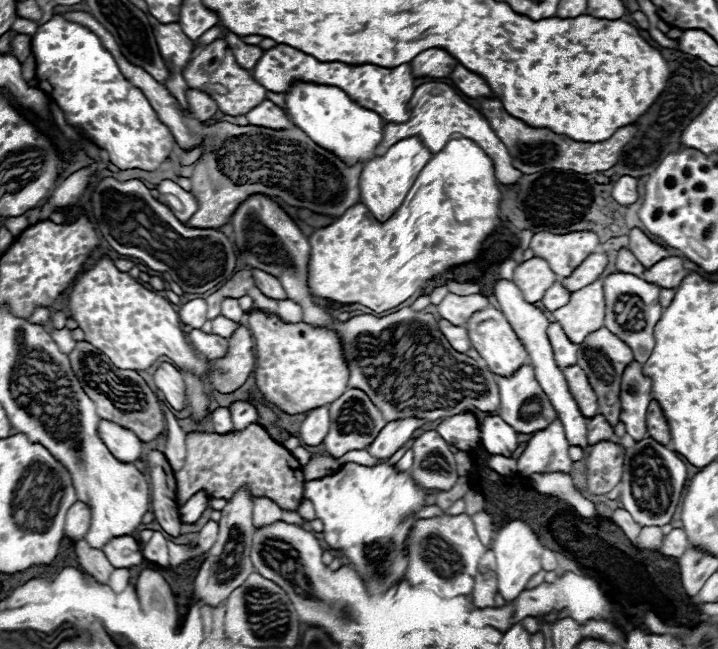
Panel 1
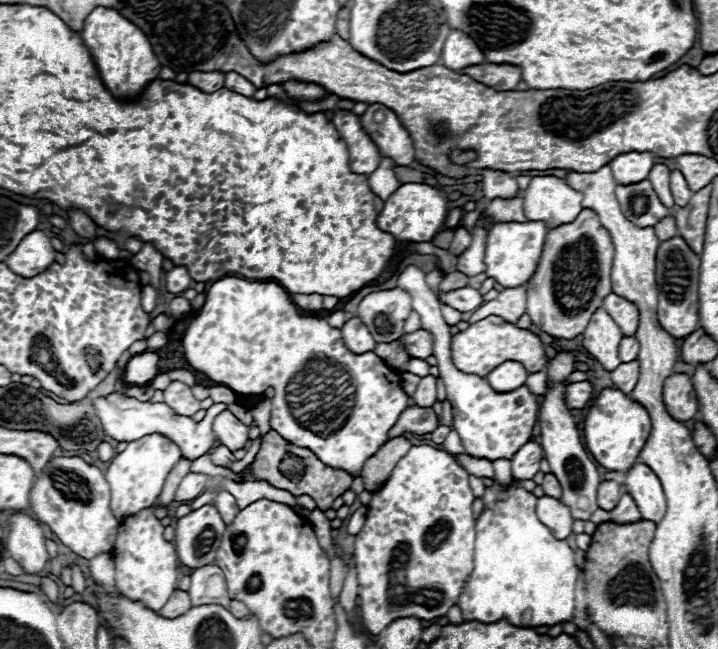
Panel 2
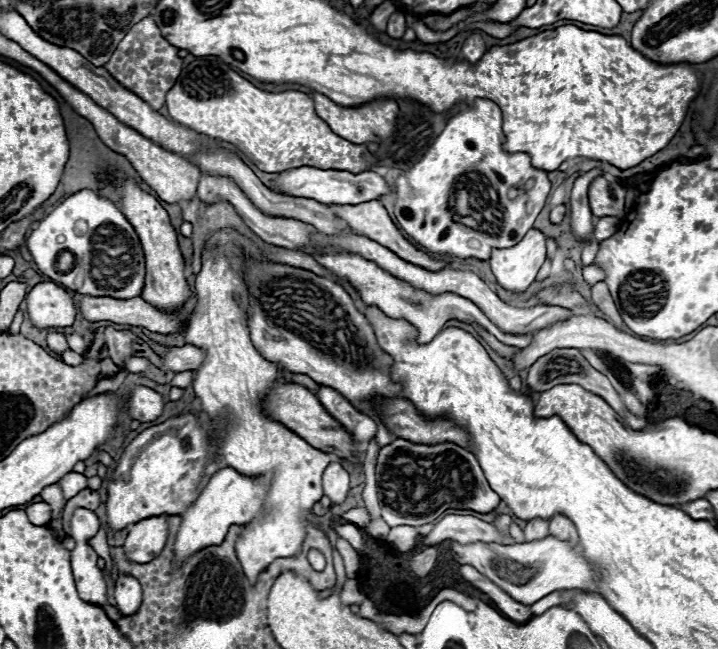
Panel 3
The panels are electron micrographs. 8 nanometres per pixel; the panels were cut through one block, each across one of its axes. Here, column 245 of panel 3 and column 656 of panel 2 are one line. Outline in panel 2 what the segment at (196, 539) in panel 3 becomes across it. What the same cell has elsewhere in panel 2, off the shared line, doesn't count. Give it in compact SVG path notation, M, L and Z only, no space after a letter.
M636 464L630 472L626 472L622 486L634 498L644 520L658 524L664 518L666 496L664 496L662 484L658 482L658 476L646 464Z

